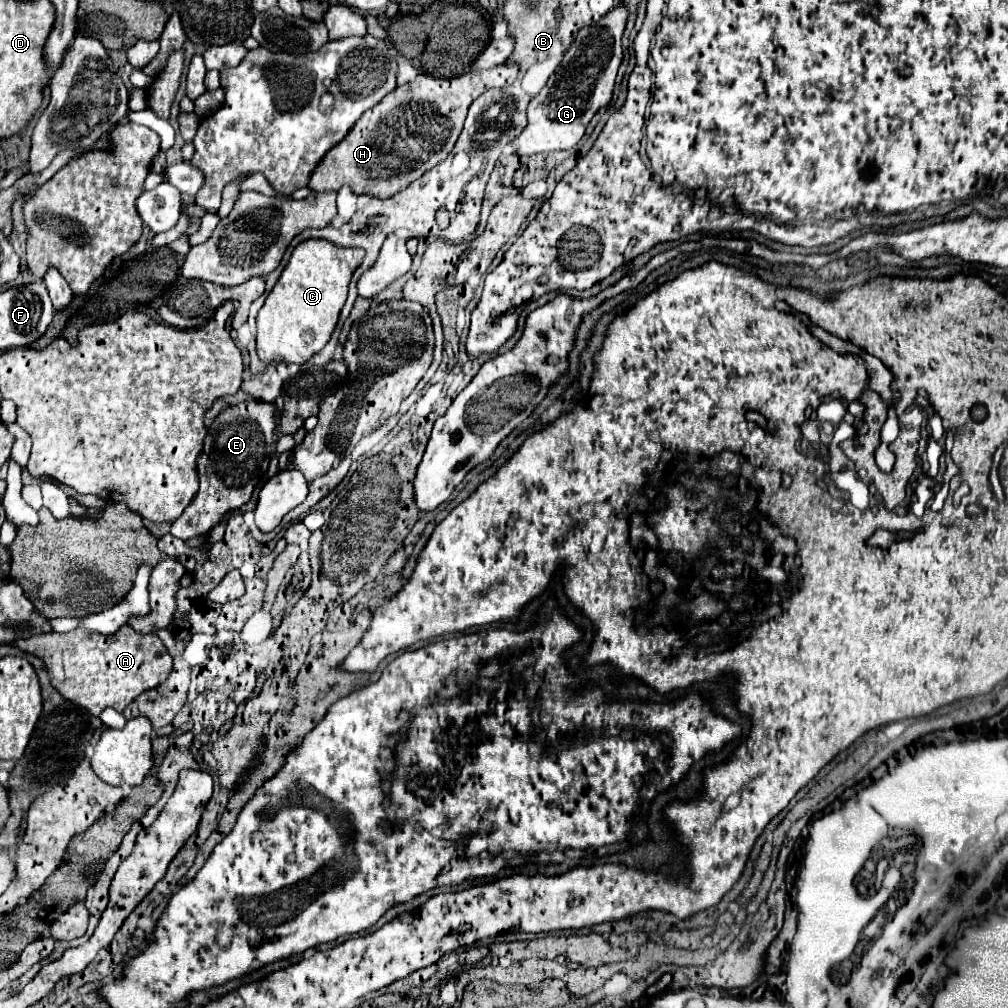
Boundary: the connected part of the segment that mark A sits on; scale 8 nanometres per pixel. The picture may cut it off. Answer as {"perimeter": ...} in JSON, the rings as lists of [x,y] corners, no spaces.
{"perimeter":[[[124,625],[114,635],[84,633],[76,629],[70,633],[42,633],[14,643],[26,653],[40,657],[48,667],[50,685],[68,701],[100,715],[106,707],[122,713],[140,693],[160,685],[172,671],[172,657],[156,633],[136,633]]]}

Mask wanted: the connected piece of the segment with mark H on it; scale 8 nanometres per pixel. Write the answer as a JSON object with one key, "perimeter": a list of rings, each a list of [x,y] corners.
{"perimeter":[[[506,63],[490,69],[470,69],[452,79],[420,73],[414,81],[388,93],[380,105],[368,109],[352,127],[352,133],[323,157],[308,185],[314,191],[338,191],[342,185],[350,185],[356,195],[372,195],[376,199],[398,193],[448,157],[472,101],[488,89],[510,85],[516,73],[518,67]]]}

